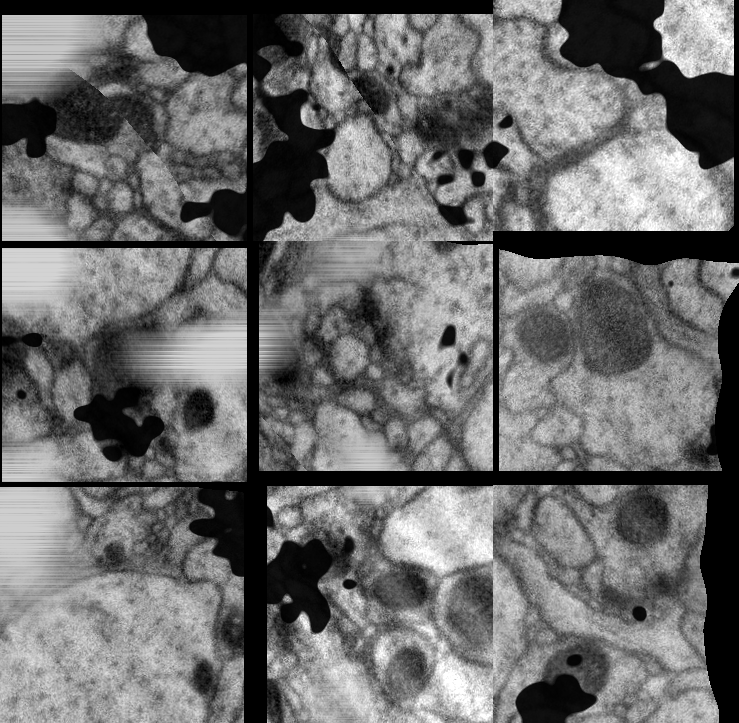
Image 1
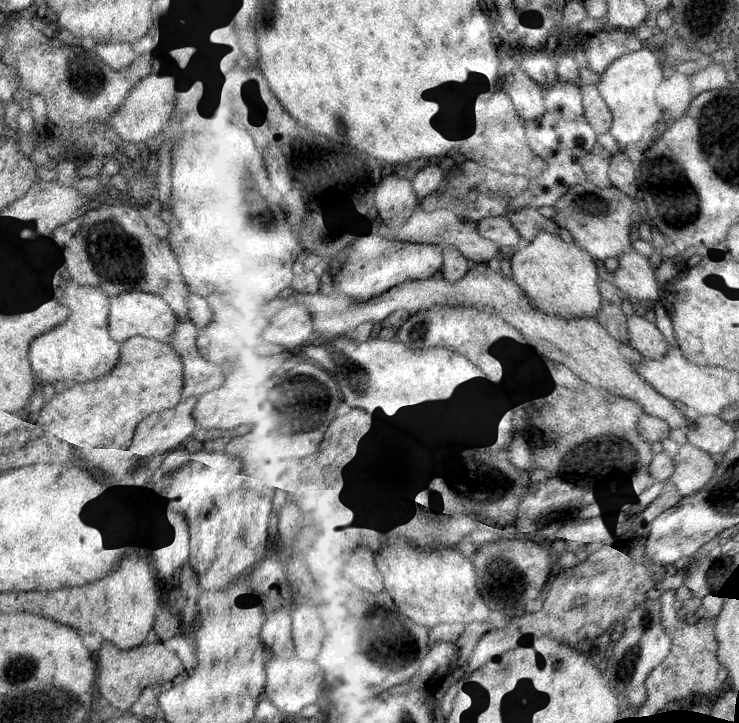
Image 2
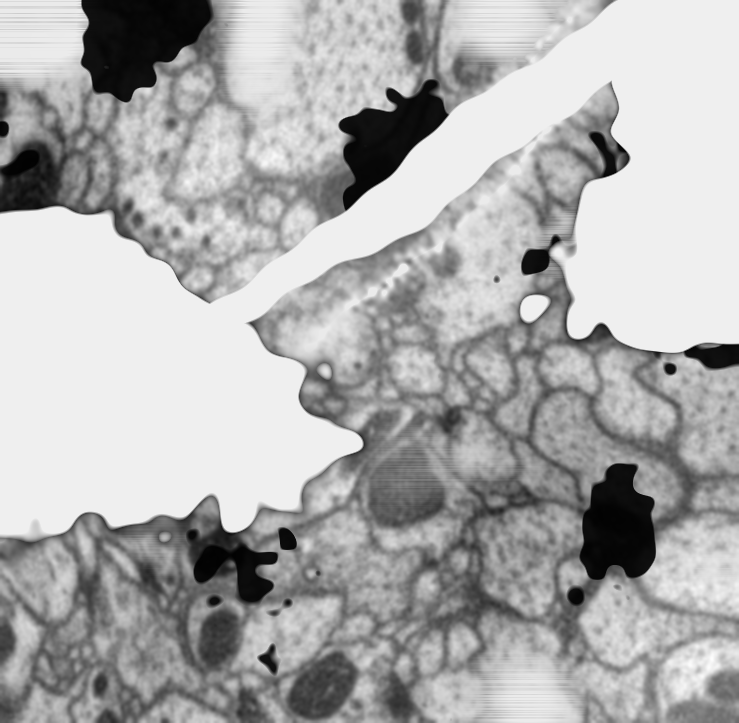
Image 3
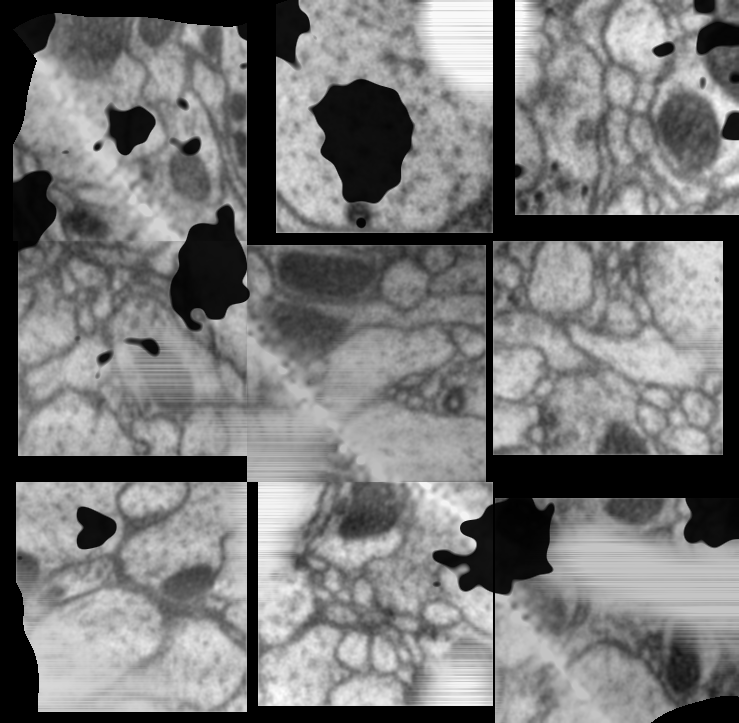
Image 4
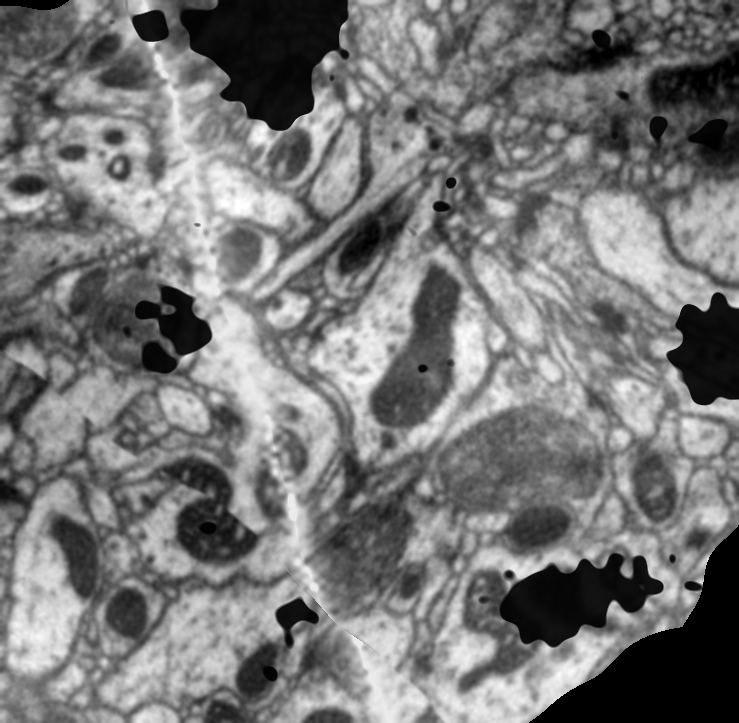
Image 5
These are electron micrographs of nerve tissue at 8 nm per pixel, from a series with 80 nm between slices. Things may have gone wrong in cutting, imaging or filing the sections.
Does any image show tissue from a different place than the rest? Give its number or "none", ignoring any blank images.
5

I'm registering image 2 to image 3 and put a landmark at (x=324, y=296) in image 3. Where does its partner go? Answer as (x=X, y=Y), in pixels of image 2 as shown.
(x=387, y=233)

